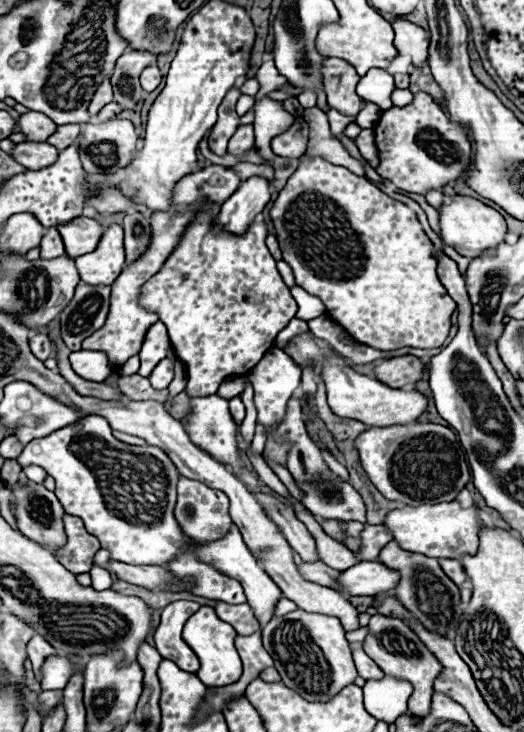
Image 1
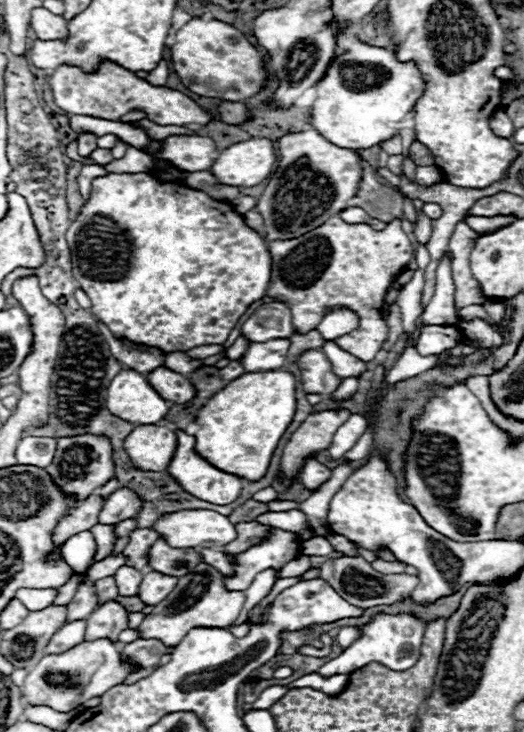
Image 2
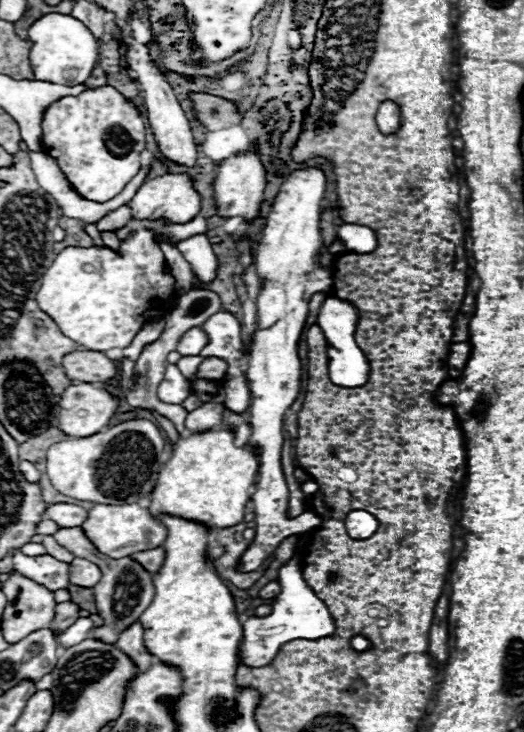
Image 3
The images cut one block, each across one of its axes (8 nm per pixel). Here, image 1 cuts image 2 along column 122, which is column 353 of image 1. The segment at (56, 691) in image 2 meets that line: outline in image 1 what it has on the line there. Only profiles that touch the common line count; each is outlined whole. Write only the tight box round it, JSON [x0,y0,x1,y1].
[262,608,358,700]

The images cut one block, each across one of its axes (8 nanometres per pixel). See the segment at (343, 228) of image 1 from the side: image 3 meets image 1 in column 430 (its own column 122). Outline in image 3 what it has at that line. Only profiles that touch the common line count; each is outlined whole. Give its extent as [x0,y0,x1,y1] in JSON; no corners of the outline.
[36,230,176,350]

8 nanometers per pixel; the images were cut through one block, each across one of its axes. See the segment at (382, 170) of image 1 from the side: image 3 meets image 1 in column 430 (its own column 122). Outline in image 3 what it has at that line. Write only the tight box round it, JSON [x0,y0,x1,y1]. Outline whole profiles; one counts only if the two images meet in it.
[42,86,146,202]

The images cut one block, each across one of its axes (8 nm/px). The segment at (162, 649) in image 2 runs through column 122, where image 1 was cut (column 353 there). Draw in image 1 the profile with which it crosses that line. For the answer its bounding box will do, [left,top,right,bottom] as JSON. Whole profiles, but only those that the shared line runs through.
[352,648,384,680]

